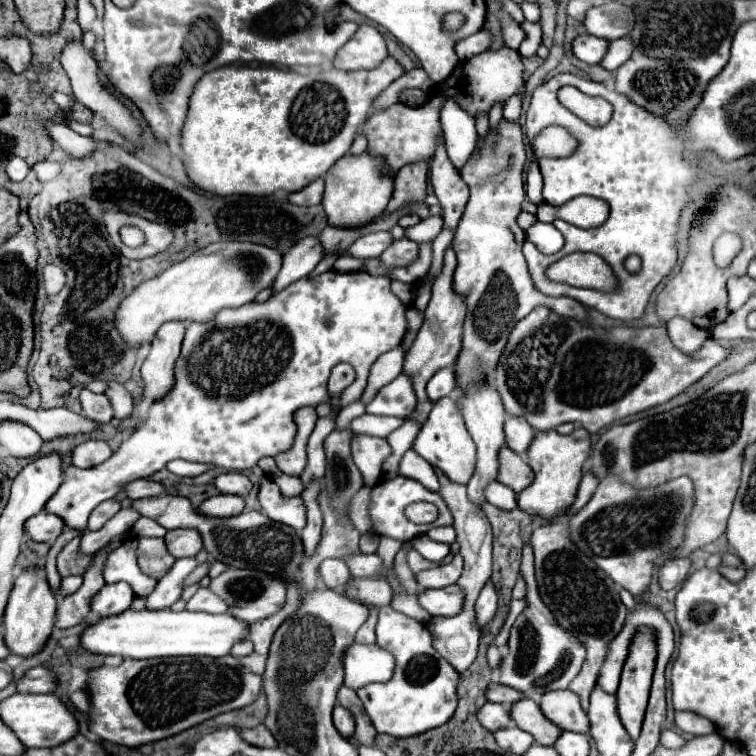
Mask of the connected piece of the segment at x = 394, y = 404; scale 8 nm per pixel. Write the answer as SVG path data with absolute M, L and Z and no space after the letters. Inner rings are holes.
M400 374L394 382L384 386L376 398L366 406L368 414L376 416L398 416L408 418L416 408L416 394L412 390L412 378L408 374Z

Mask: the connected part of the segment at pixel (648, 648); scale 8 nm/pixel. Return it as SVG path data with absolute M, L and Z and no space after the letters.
M638 628L634 638L632 638L628 658L624 662L622 676L620 676L620 686L618 686L618 692L616 692L618 716L620 716L620 720L622 720L626 732L630 734L632 740L636 740L638 734L640 734L644 710L646 710L646 704L648 704L648 690L650 690L650 684L652 684L654 664L656 664L656 634L654 634L652 628Z

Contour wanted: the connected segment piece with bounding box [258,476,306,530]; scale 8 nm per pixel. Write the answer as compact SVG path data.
M266 476L260 484L260 494L258 494L262 512L286 526L292 526L294 530L302 530L306 526L306 510L304 502L300 496L294 498L284 498L280 488Z

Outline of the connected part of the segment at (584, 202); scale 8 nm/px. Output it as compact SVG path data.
M576 196L564 206L564 220L578 228L596 228L608 218L608 204L592 196Z

